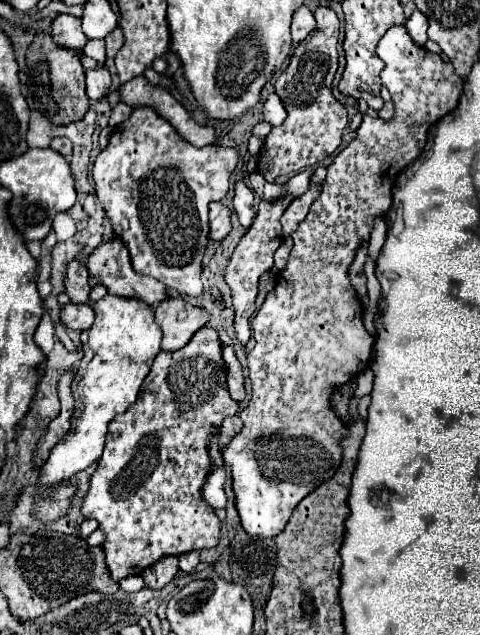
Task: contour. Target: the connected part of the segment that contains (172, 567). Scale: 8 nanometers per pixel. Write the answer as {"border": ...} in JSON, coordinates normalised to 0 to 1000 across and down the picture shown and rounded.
{"border":[[[346,877],[321,887],[313,896],[304,896],[296,909],[313,928],[338,928],[367,909],[367,902],[371,902],[371,877]]]}

